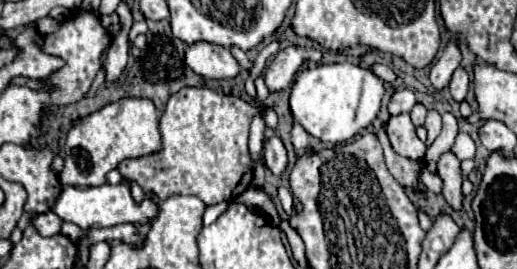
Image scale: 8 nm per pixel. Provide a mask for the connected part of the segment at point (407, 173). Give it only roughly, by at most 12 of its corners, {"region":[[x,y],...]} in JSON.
{"region":[[386,123],[378,135],[386,167],[402,187],[416,191],[422,161],[398,155],[386,137]]}

